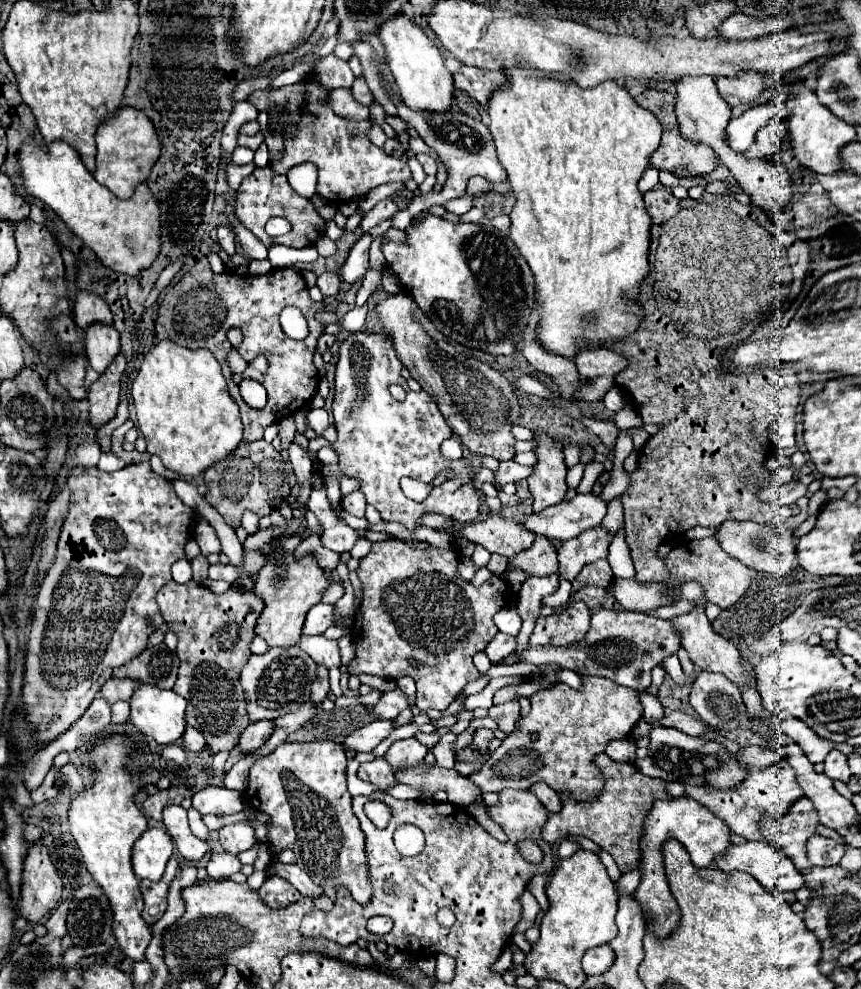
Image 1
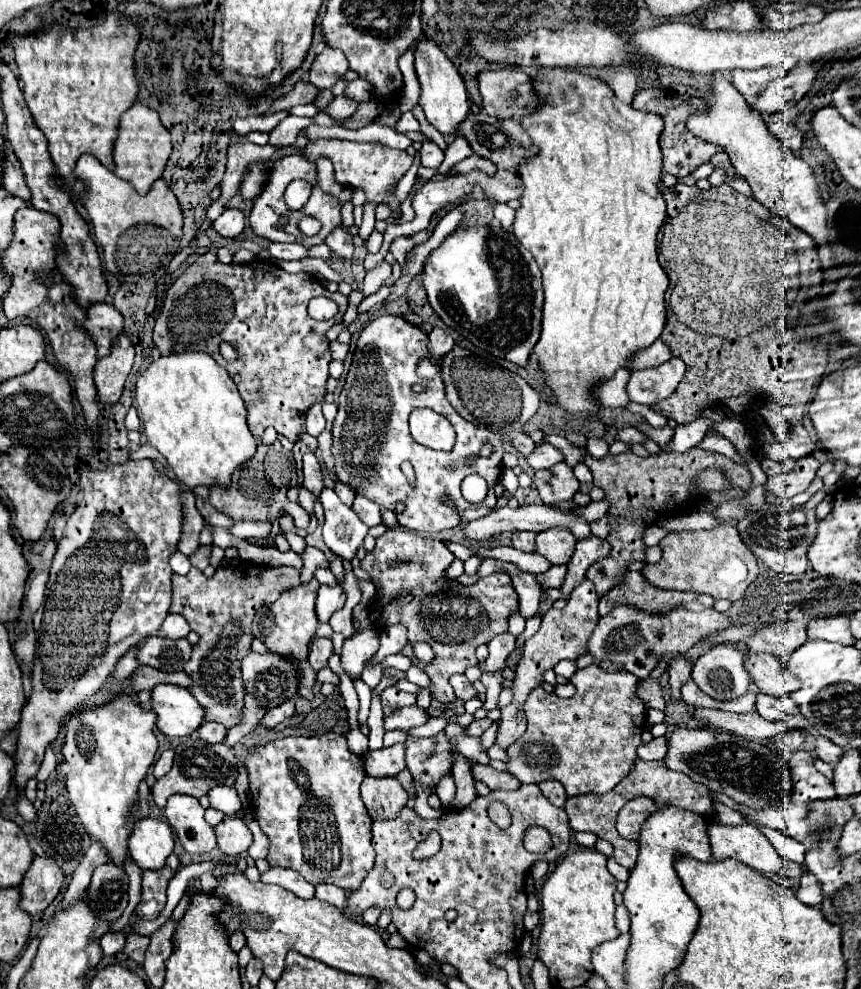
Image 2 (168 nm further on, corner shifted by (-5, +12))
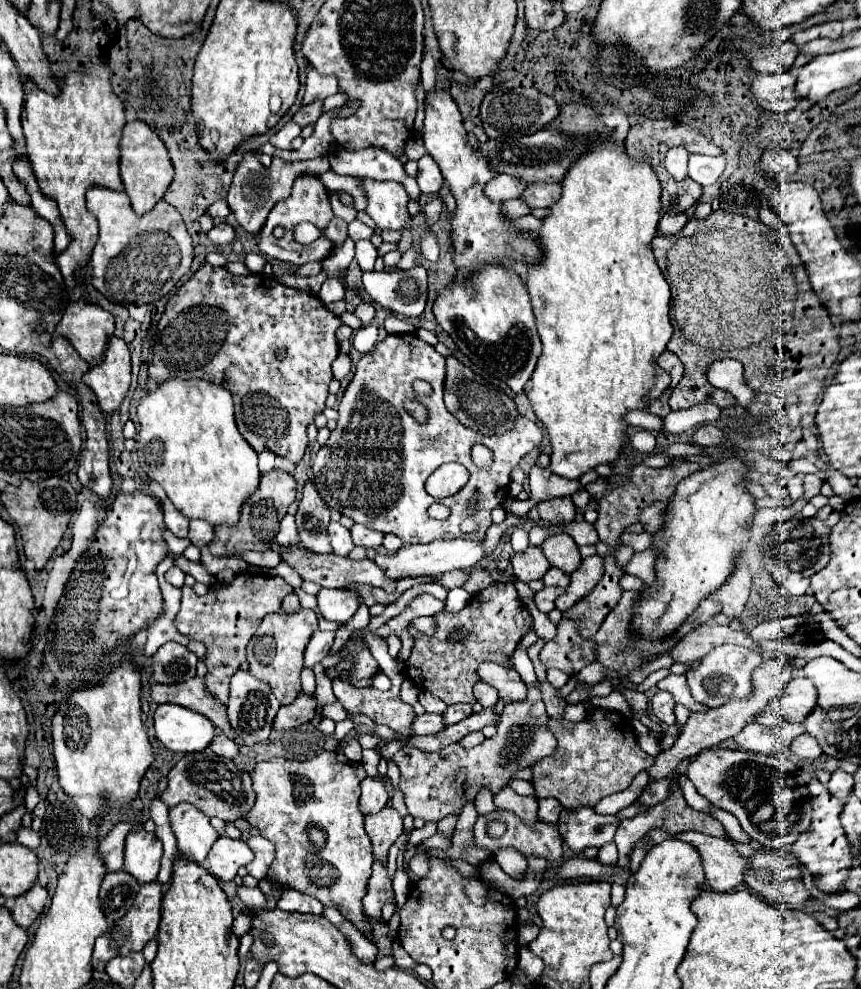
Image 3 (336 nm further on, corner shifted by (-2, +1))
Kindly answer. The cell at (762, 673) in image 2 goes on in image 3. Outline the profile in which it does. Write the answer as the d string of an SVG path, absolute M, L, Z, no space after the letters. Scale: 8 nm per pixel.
M794 677L788 683L788 689L770 701L770 709L778 717L792 723L802 721L810 713L810 709L814 709L814 705L816 705L816 689L812 681L804 677Z

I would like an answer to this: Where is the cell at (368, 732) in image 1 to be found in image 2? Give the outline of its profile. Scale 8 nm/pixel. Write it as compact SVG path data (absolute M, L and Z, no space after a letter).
M407 706L407 708L395 710L383 722L385 722L385 730L409 730L409 728L425 724L427 720L429 720L429 714L423 708Z

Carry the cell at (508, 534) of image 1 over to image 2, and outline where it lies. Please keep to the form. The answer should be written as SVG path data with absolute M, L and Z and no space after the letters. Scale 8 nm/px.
M513 532L511 540L513 540L513 548L521 550L521 552L535 552L535 536L531 532Z

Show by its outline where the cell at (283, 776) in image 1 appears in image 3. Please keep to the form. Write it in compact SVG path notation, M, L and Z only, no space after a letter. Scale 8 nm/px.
M322 751L306 761L282 757L260 761L250 777L256 801L246 821L276 847L268 879L312 895L326 907L338 907L360 931L368 933L370 923L362 911L362 897L374 855L358 803L360 781L366 777L362 763L352 765L342 751Z

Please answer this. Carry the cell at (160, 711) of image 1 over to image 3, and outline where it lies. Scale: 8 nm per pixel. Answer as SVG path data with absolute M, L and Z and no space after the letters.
M162 703L154 711L154 727L158 741L178 753L194 753L212 741L216 727L210 719L192 709L174 703Z

